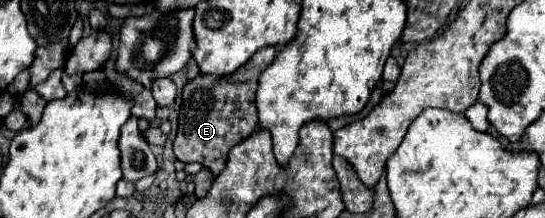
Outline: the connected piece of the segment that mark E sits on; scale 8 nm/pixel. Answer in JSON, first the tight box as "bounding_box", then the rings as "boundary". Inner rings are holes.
{"bounding_box":[174,46,276,174],"boundary":[[[272,46],[260,48],[244,66],[228,76],[200,74],[184,86],[178,134],[174,140],[174,154],[182,162],[200,162],[214,174],[220,174],[226,166],[228,152],[240,138],[250,136],[258,128],[256,88],[260,74],[274,60],[276,50]]]}

